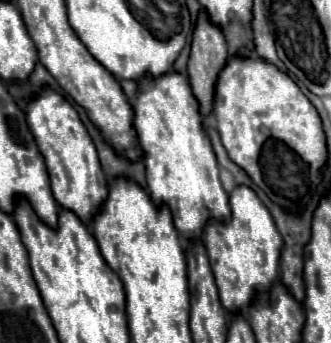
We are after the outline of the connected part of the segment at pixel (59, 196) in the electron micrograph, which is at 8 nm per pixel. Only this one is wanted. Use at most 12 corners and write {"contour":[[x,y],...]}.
{"contour":[[44,90],[26,120],[52,194],[84,224],[106,202],[94,142],[64,96]]}

